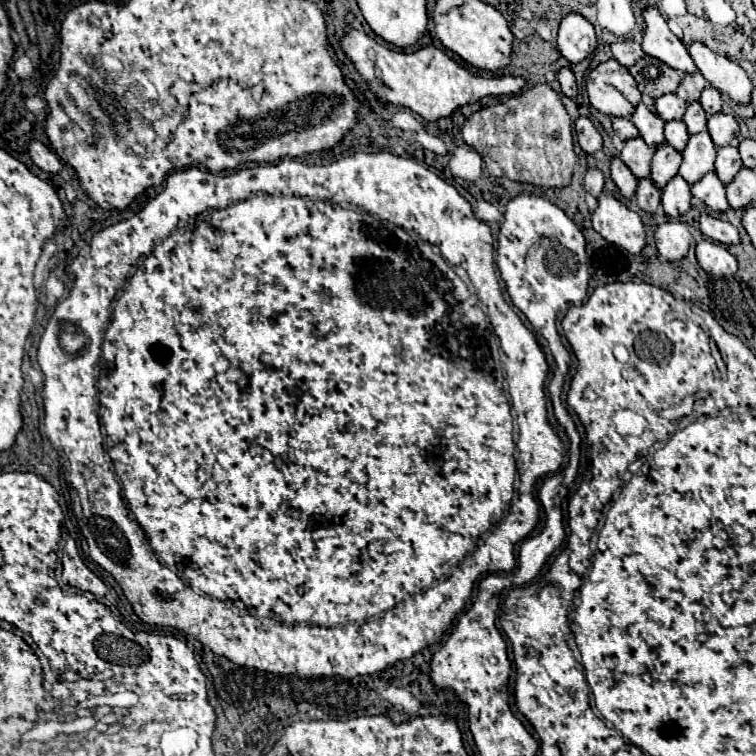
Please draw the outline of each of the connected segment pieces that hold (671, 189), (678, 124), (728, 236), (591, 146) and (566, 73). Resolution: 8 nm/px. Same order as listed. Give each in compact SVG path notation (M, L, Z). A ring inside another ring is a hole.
M675 175L667 187L661 191L661 205L667 217L677 219L691 209L691 191L685 179Z
M669 121L665 125L665 141L675 149L675 151L683 151L685 149L685 143L689 139L689 133L687 133L687 127L683 121Z
M701 215L701 233L717 243L723 243L723 245L737 245L741 243L741 235L739 235L739 229L733 227L731 223L725 223L721 219L715 219L711 215Z
M579 117L575 121L575 131L577 131L577 141L587 155L595 155L597 151L601 151L601 135L593 127L589 117Z
M563 67L563 69L559 71L557 79L559 79L559 83L561 83L561 91L563 91L563 95L567 95L569 99L575 99L575 95L577 95L577 85L575 85L575 77L573 77L571 69Z

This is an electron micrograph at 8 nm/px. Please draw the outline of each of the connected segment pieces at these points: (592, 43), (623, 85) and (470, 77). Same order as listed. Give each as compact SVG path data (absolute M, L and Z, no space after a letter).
M579 13L563 17L557 33L557 49L569 63L581 63L597 47L593 25Z
M609 59L595 67L587 77L587 95L591 107L609 117L629 117L641 103L641 93L629 69Z
M351 29L339 41L341 51L351 59L353 67L367 81L371 93L385 105L407 107L413 113L421 115L427 121L437 121L441 117L451 115L457 107L475 103L485 95L513 95L525 89L523 77L477 77L451 57L447 57L441 49L429 45L415 53L403 53L399 49L385 47L375 39L367 37L367 33Z

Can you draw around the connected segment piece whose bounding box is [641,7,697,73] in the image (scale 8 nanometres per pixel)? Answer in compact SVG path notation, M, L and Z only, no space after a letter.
M645 9L645 33L643 33L643 53L649 57L655 57L663 61L665 65L683 71L693 73L697 71L687 47L671 33L667 27L667 21L657 9Z

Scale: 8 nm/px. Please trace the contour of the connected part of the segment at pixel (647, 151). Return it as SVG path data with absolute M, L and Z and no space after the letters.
M629 139L625 141L623 151L619 153L619 159L631 169L631 173L637 179L645 179L651 173L651 157L653 157L653 149L641 139Z

